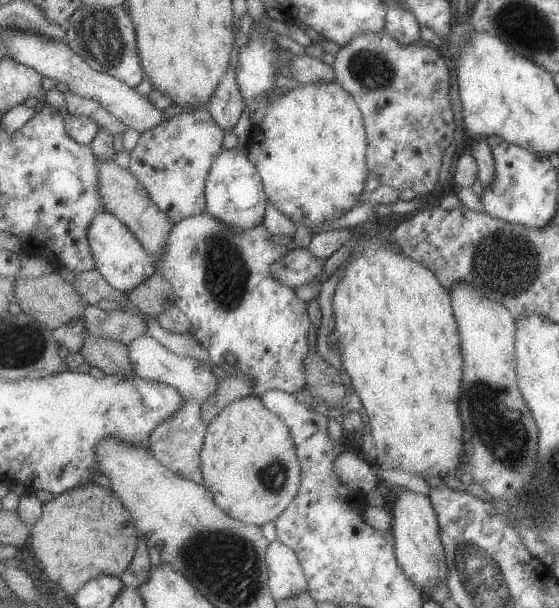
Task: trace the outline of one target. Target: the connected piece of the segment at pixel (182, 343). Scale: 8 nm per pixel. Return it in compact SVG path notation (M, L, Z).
M144 317L144 319L146 319L146 325L148 325L148 333L146 335L156 339L168 351L172 351L172 353L176 353L180 357L190 357L190 359L200 359L200 361L208 361L210 363L208 351L204 347L200 347L200 343L196 343L192 333L176 335L176 333L166 331L156 317Z

